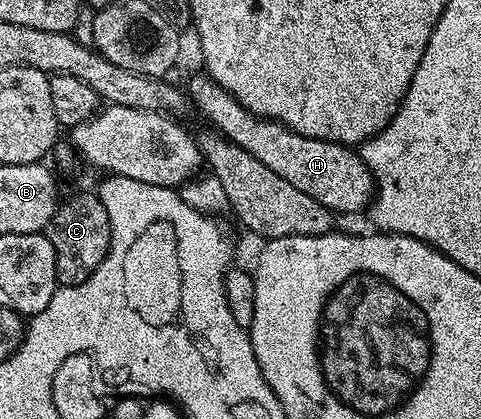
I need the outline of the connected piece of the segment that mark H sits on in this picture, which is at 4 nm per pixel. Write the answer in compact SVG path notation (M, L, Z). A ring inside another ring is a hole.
M199 71L191 79L188 92L193 108L197 112L199 109L223 137L256 155L256 159L260 159L268 171L276 171L280 179L288 179L292 187L304 191L304 195L312 195L316 203L324 203L331 213L358 213L369 206L374 196L374 176L353 148L337 145L334 141L305 137L278 121L249 113L231 93L224 91L224 87L220 87L220 83L213 81L205 72Z

